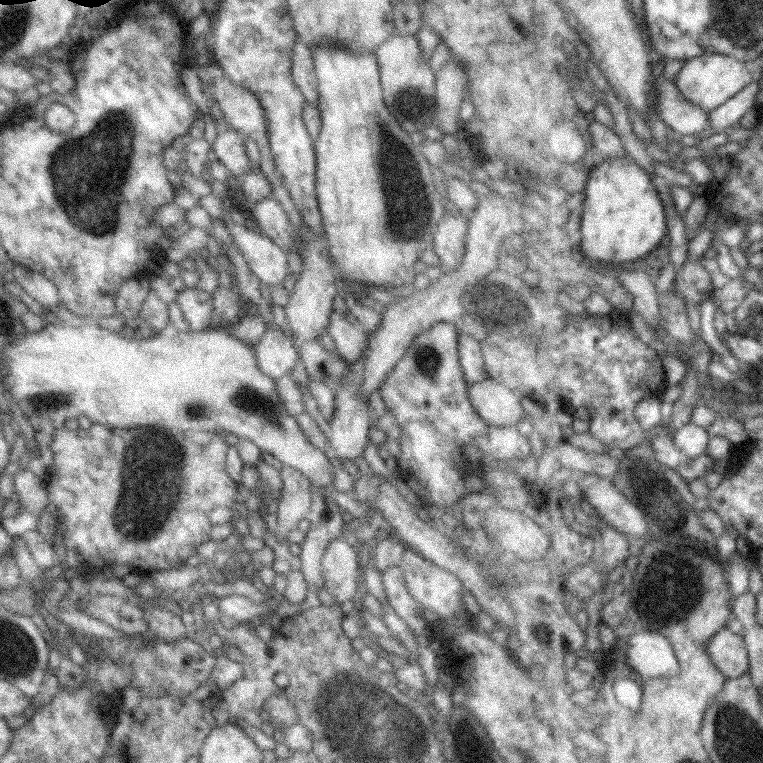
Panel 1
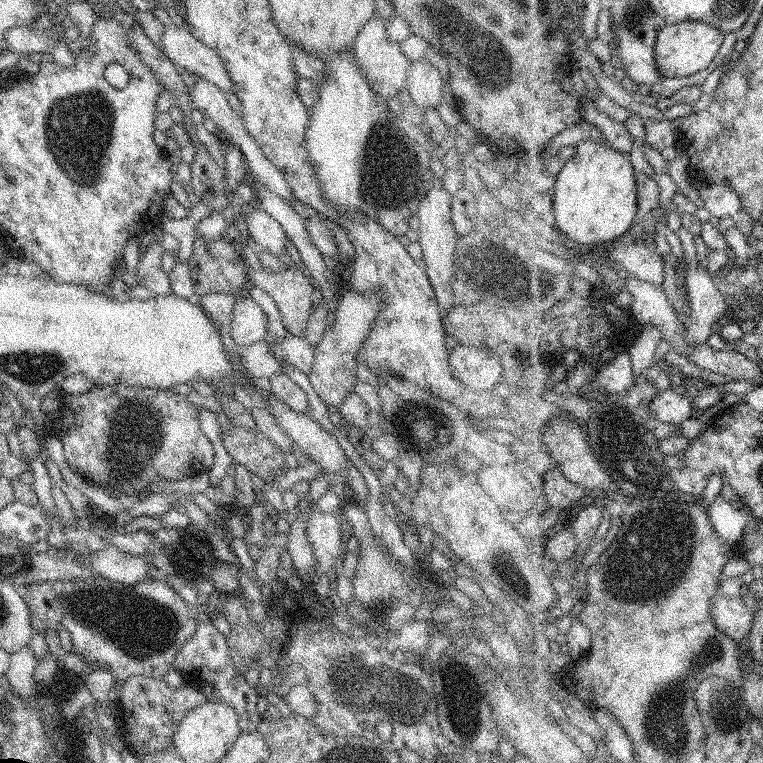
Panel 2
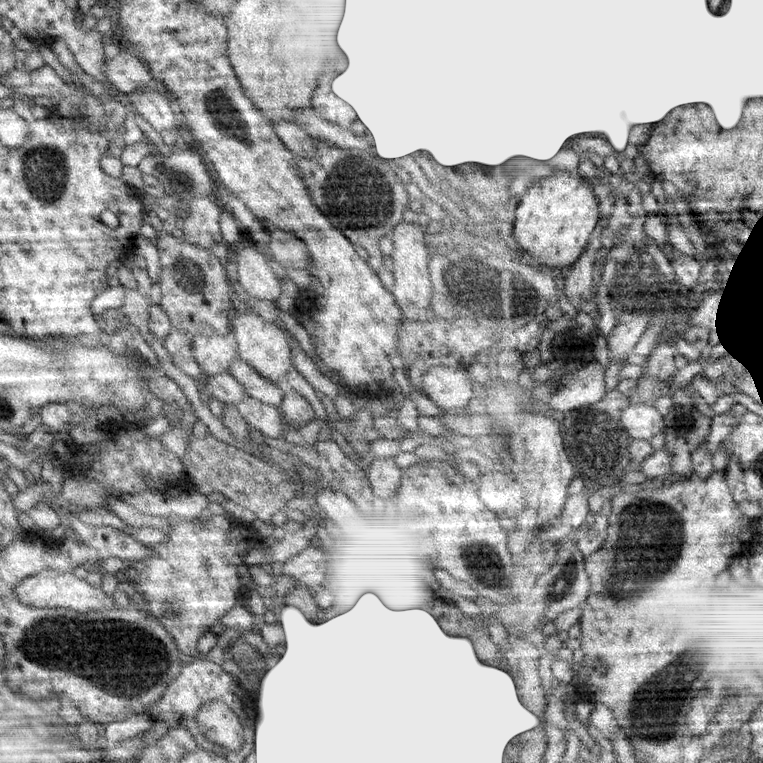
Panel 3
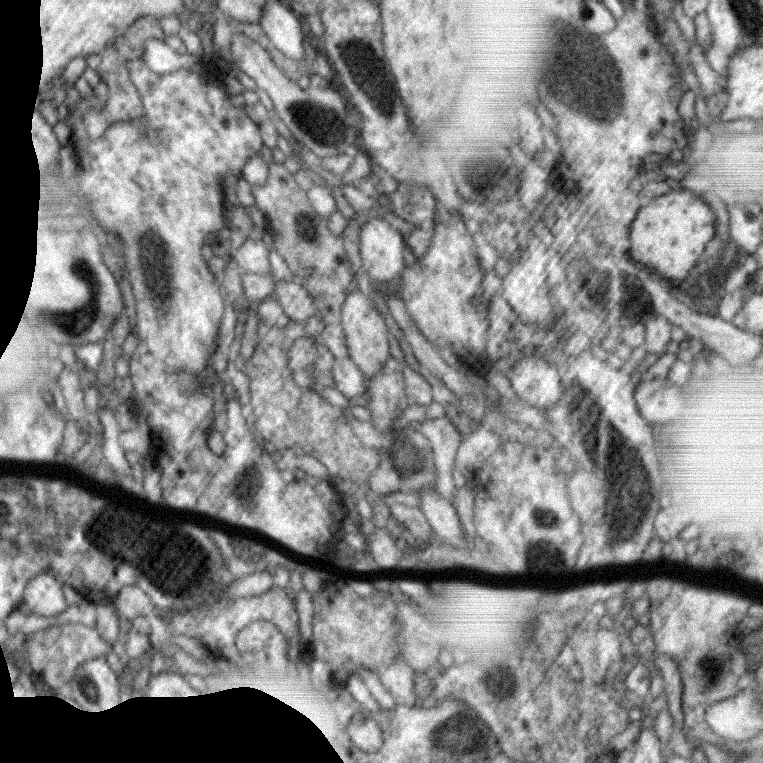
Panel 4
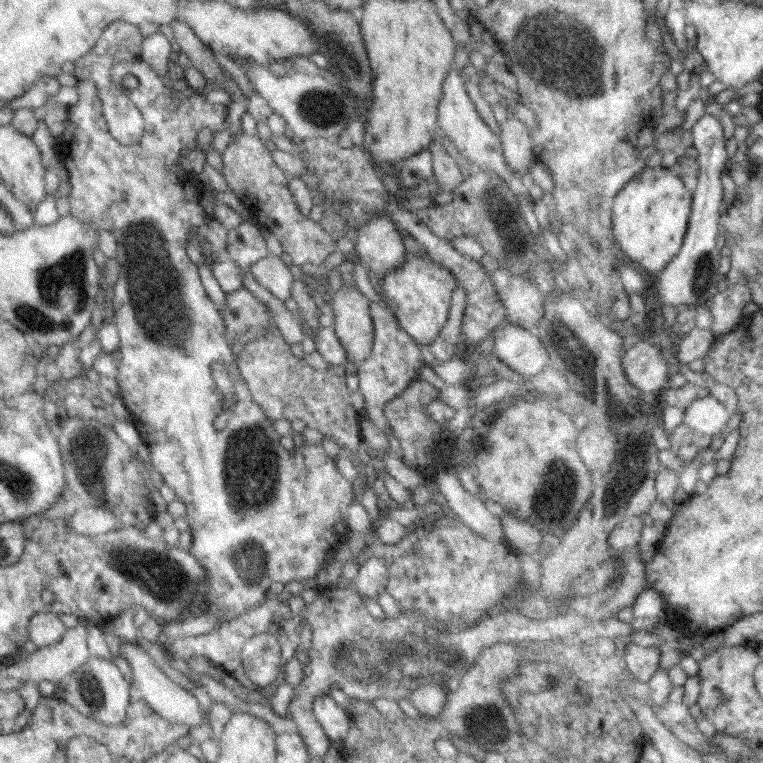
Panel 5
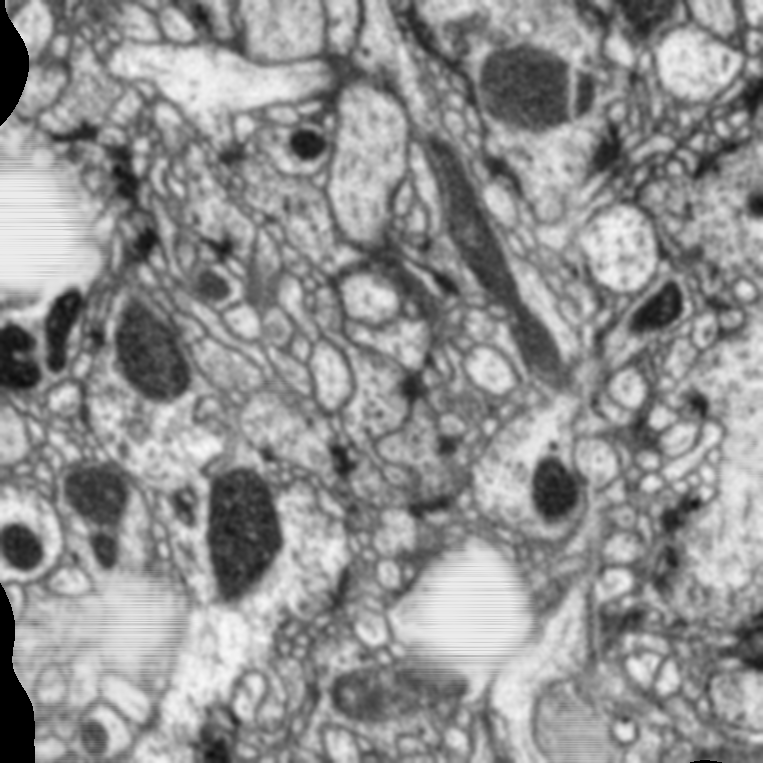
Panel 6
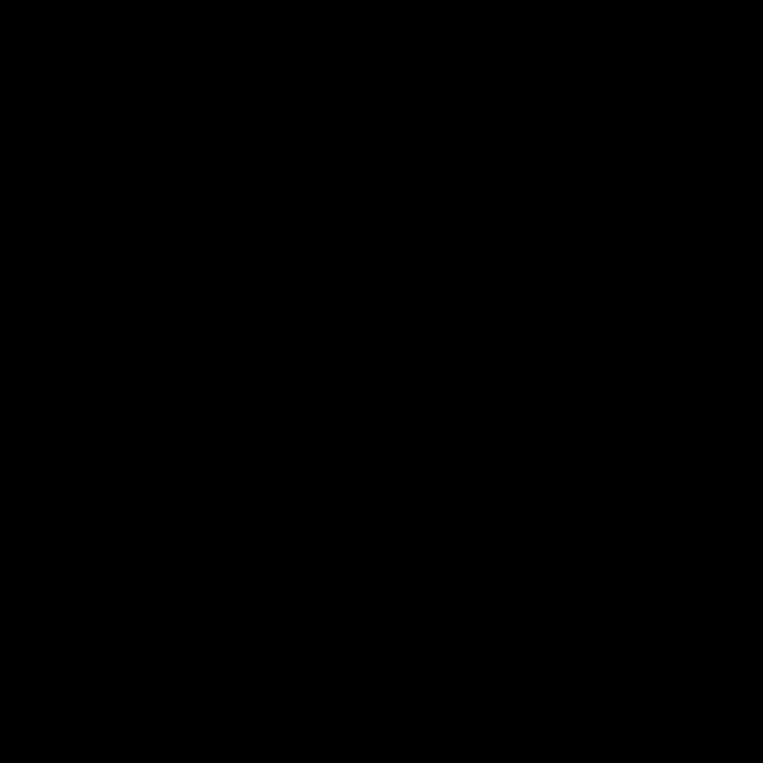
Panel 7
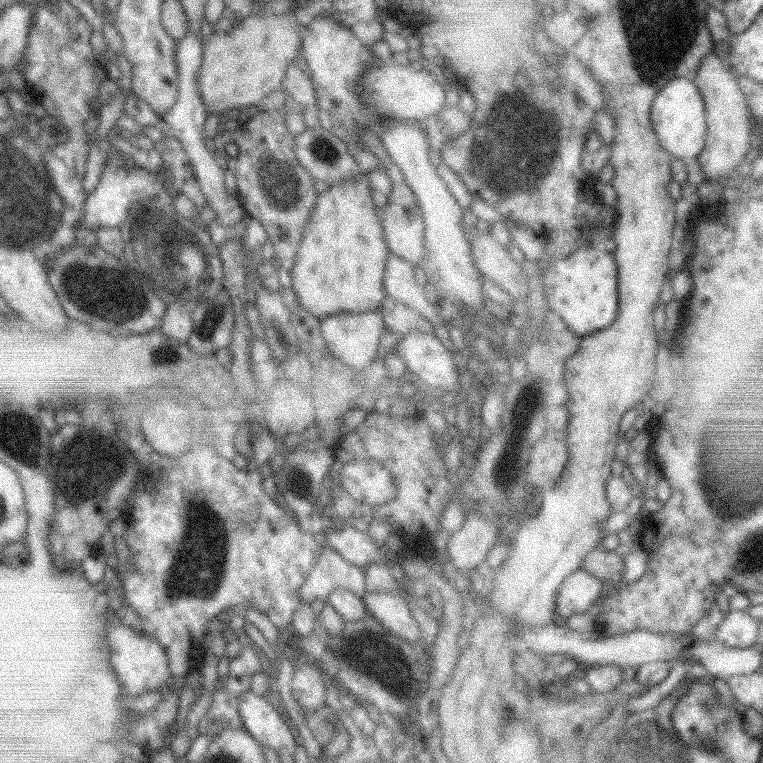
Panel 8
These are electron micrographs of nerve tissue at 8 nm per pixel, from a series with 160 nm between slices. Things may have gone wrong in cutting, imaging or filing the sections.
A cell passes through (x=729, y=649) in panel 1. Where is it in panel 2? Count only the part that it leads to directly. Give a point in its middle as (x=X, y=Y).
(x=731, y=614)

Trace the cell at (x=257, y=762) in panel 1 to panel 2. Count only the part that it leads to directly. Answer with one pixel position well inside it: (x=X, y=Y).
(x=206, y=733)

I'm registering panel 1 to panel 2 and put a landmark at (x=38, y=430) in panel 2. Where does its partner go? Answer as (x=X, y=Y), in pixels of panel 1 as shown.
(x=56, y=471)

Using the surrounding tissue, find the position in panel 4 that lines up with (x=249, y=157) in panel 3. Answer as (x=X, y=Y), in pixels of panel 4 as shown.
(x=381, y=114)

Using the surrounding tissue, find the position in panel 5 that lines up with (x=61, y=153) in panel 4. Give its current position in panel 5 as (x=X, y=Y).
(x=42, y=151)

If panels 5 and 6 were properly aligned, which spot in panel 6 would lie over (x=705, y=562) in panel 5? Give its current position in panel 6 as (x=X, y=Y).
(x=703, y=572)

